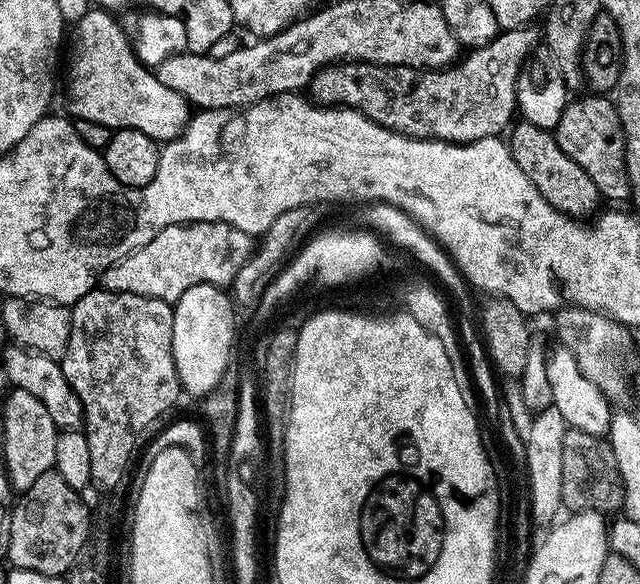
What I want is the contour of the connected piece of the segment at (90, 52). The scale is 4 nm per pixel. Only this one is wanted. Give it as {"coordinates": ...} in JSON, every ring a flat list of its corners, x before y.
{"coordinates":[[93,7,75,25,72,61,68,64,68,108,76,120,89,120,107,128,142,130,150,139,167,142,184,133,190,104,183,94,163,85,155,71,140,63,122,27,111,11]]}

